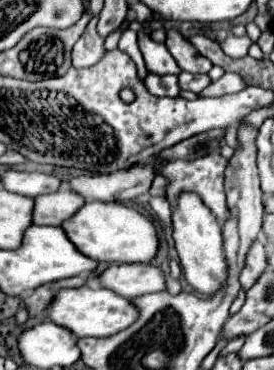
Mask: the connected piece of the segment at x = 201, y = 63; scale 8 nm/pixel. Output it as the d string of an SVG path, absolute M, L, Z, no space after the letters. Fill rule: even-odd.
M175 29L167 31L167 41L165 41L169 53L173 55L173 59L177 61L177 65L183 71L189 73L209 73L209 69L213 67L213 63L209 59L205 59L203 55L199 55L199 51L183 39L183 35Z

